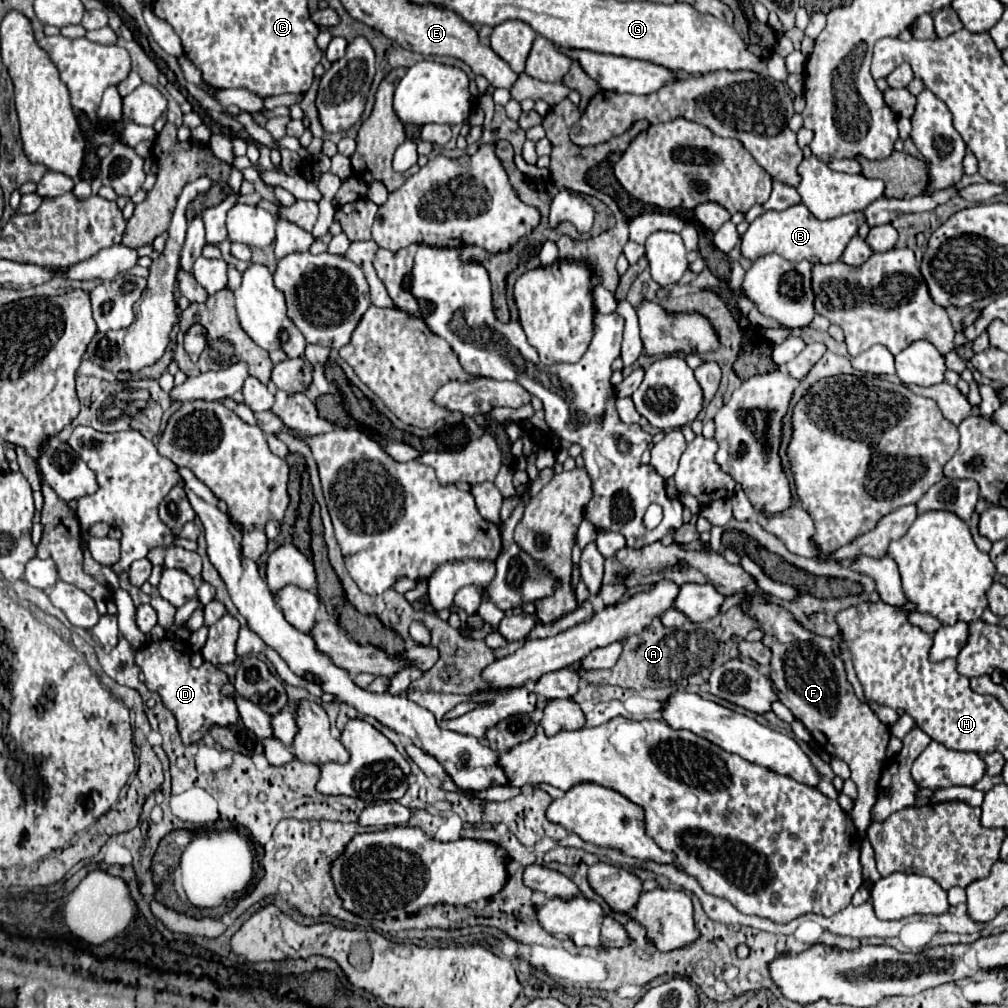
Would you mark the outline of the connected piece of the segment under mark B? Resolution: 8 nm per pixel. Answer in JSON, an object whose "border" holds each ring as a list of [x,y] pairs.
{"border":[[[796,203],[784,211],[764,211],[760,217],[756,217],[748,231],[742,235],[742,255],[748,259],[758,259],[768,253],[778,253],[788,261],[802,261],[808,259],[812,265],[814,263],[834,263],[842,257],[844,247],[848,241],[858,233],[860,225],[864,223],[864,213],[848,213],[836,219],[820,221],[816,219],[804,203]]]}

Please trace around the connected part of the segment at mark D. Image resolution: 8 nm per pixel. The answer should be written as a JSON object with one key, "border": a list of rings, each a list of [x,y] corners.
{"border":[[[178,639],[150,641],[136,653],[136,665],[146,677],[146,687],[162,697],[166,709],[170,709],[178,721],[182,741],[186,745],[198,743],[214,725],[230,727],[240,721],[236,701],[220,691],[228,683],[228,675],[212,663],[202,663],[198,669],[190,665],[190,645]]]}

